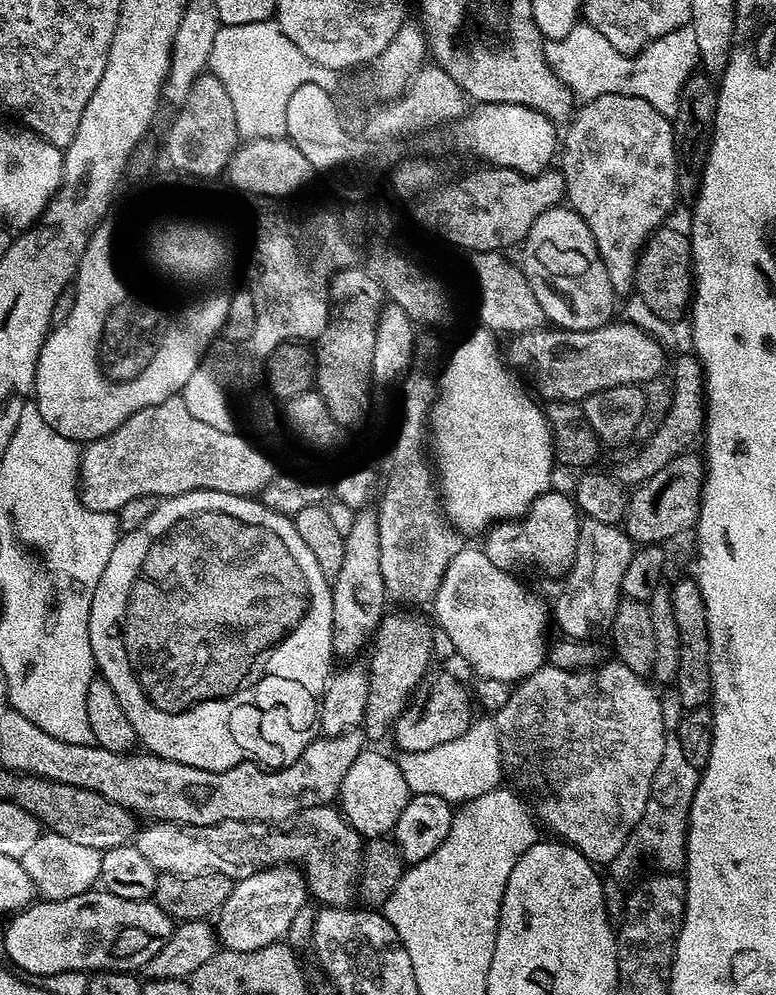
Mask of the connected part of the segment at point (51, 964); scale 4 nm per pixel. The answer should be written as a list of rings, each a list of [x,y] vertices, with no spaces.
[[[103,890],[83,892],[69,900],[45,900],[15,913],[8,928],[3,929],[5,944],[2,952],[13,960],[21,973],[29,972],[32,978],[43,978],[66,971],[82,971],[87,974],[97,972],[130,972],[143,969],[144,965],[162,950],[162,946],[172,936],[174,922],[151,900],[131,900],[118,898]]]

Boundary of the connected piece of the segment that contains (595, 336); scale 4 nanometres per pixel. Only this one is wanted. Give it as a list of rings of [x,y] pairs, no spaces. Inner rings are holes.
[[[616,323],[577,332],[555,326],[522,332],[511,337],[512,345],[509,348],[507,345],[506,356],[513,369],[532,379],[535,395],[545,396],[548,402],[581,402],[595,392],[631,384],[643,386],[661,375],[665,371],[666,348],[638,326]]]

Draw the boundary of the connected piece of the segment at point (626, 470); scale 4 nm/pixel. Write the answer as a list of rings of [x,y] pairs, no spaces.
[[[695,355],[680,356],[670,368],[670,379],[672,381],[672,401],[670,410],[666,410],[666,418],[662,418],[660,427],[654,430],[654,434],[647,437],[643,442],[644,448],[636,452],[617,471],[614,476],[625,486],[639,486],[645,484],[650,477],[658,474],[674,458],[685,455],[692,443],[701,439],[704,430],[704,417],[706,415],[706,397],[704,394],[704,377],[699,360]]]

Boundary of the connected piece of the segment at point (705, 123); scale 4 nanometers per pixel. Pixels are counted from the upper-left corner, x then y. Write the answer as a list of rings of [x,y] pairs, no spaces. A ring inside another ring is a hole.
[[[697,70],[689,76],[682,86],[682,94],[678,98],[678,110],[671,117],[676,143],[676,158],[678,171],[676,174],[676,190],[681,197],[695,197],[700,178],[704,174],[706,158],[712,145],[712,131],[716,125],[716,94],[718,84],[713,77]]]

